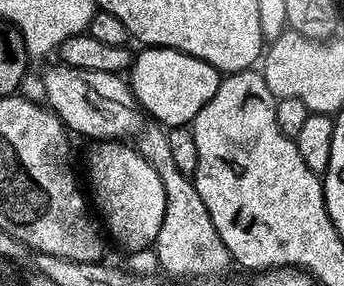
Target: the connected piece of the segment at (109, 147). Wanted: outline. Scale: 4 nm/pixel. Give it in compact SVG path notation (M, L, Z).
M105 140L94 145L87 156L87 176L95 191L93 204L98 215L103 215L102 223L107 223L106 231L123 248L143 248L154 245L165 217L165 187L156 170L147 161L146 155L125 142Z

